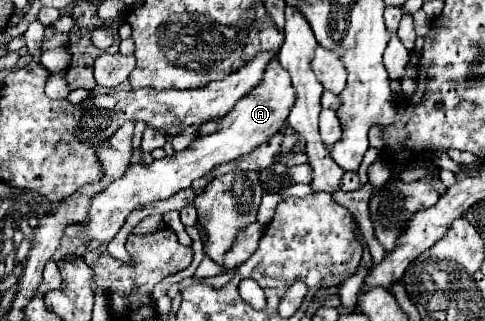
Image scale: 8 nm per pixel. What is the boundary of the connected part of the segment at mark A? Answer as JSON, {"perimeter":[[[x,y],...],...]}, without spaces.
{"perimeter":[[[276,59],[266,67],[264,79],[256,91],[246,95],[236,103],[236,107],[226,113],[220,119],[220,129],[212,135],[198,135],[184,151],[174,153],[172,157],[162,157],[152,161],[150,165],[146,163],[130,163],[126,173],[112,181],[104,191],[96,193],[90,201],[90,209],[86,215],[86,221],[82,223],[82,237],[80,241],[86,243],[108,243],[114,239],[114,235],[120,231],[120,227],[126,223],[126,217],[138,209],[138,207],[148,207],[156,201],[168,199],[180,189],[188,189],[194,179],[204,177],[210,169],[216,165],[234,161],[248,151],[254,151],[260,143],[268,141],[286,121],[288,111],[292,107],[294,91],[292,83],[288,79],[288,71],[276,63]]]}

